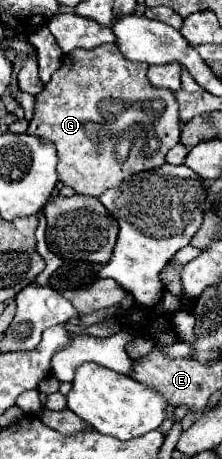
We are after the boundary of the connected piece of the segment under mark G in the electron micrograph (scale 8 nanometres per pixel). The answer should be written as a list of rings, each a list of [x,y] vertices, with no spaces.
[[[105,43],[95,49],[75,49],[63,57],[63,65],[35,97],[35,111],[27,133],[55,145],[59,157],[59,181],[75,189],[75,193],[99,197],[103,191],[121,185],[121,181],[131,175],[167,163],[167,151],[179,143],[181,123],[175,93],[153,87],[147,81],[147,69],[149,65],[127,61],[119,49],[115,49],[115,43]]]

